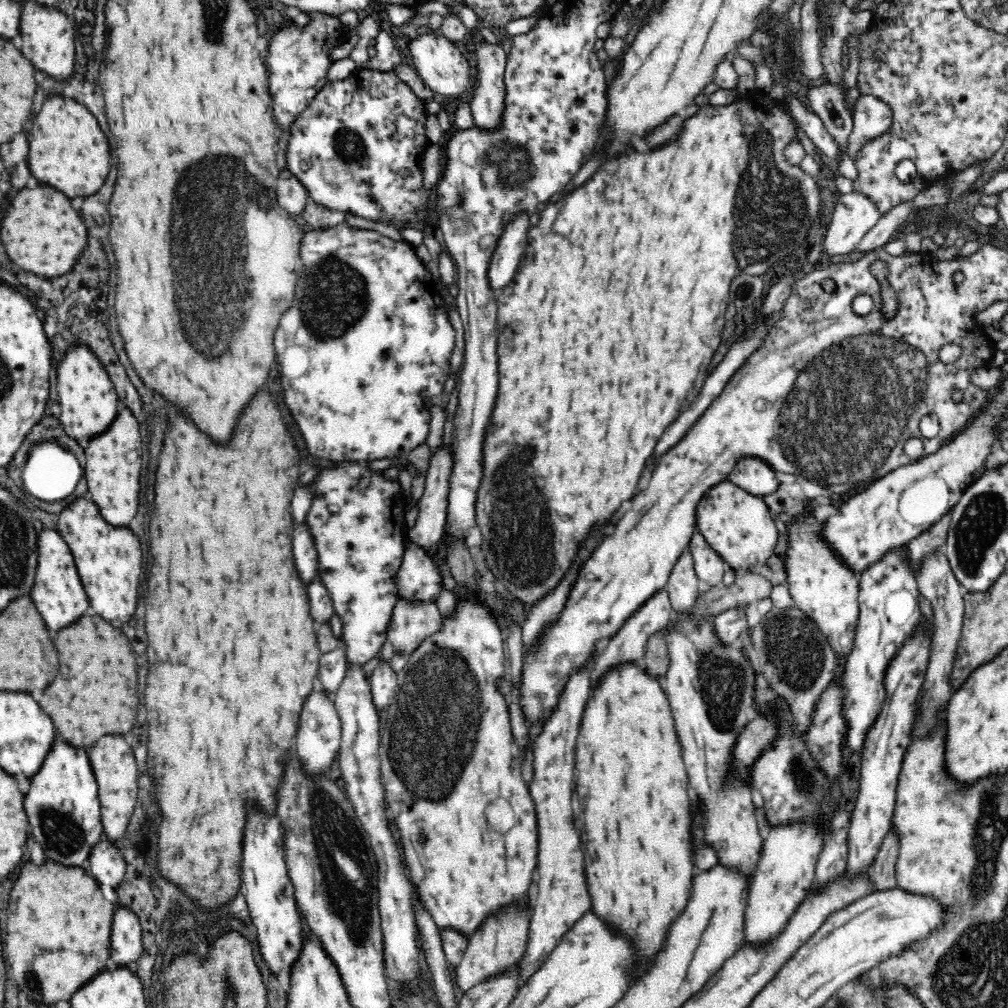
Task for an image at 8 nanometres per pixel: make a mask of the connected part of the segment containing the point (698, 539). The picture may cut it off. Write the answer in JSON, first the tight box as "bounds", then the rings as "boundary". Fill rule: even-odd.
{"bounds":[688,533,727,587],"boundary":[[[694,533],[690,538],[688,550],[693,556],[693,565],[697,577],[712,587],[721,585],[727,566],[724,559],[709,546],[700,533]]]}

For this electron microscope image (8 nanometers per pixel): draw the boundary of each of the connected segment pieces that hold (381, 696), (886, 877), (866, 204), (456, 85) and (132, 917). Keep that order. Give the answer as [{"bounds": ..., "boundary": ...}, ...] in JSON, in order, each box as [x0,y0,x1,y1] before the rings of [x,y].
[{"bounds":[369,659,397,712],"boundary":[[[380,659],[379,665],[372,670],[369,683],[370,691],[372,691],[372,701],[376,705],[376,712],[378,712],[391,703],[397,691],[397,674],[390,667],[389,662]]]},{"bounds":[869,828,900,891],"boundary":[[[891,828],[869,870],[870,885],[874,891],[898,887],[898,879],[895,877],[898,854],[900,854],[899,836]]]},{"bounds":[824,189,880,262],"boundary":[[[854,189],[851,193],[840,194],[824,238],[824,262],[852,252],[880,216],[876,205],[861,192]]]},{"bounds":[408,30,475,100],"boundary":[[[440,30],[419,34],[416,38],[409,40],[408,46],[418,76],[431,91],[460,100],[470,90],[475,79],[470,73],[470,64],[460,53],[455,42],[446,38]]]},{"bounds":[112,906,142,967],"boundary":[[[118,906],[112,922],[112,960],[135,967],[142,954],[142,928],[138,916],[126,906]]]}]

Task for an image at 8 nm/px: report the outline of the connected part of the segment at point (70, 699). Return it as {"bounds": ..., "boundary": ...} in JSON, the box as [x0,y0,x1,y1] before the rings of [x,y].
{"bounds":[38,616,138,748],"boundary":[[[82,616],[78,622],[74,622],[68,628],[62,628],[62,632],[56,632],[54,638],[56,650],[60,654],[60,674],[54,678],[54,682],[44,690],[42,700],[38,700],[42,704],[42,710],[52,716],[54,726],[58,730],[58,734],[62,734],[62,738],[66,738],[66,742],[74,744],[76,748],[91,747],[98,738],[106,736],[106,734],[126,734],[134,728],[136,724],[136,712],[138,712],[138,676],[118,676],[122,672],[122,662],[132,662],[134,664],[134,656],[132,656],[132,646],[128,642],[128,638],[120,632],[120,628],[114,628],[110,622],[102,620],[100,616]]]}

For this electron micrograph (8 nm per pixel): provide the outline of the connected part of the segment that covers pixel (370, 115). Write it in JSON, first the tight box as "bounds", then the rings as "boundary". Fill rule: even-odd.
{"bounds":[287,68,432,226],"boundary":[[[358,68],[343,80],[329,81],[290,125],[287,168],[298,177],[316,203],[342,214],[350,212],[366,220],[398,226],[406,222],[408,226],[412,220],[428,220],[430,210],[426,204],[432,191],[424,188],[421,164],[431,144],[424,133],[428,117],[424,106],[424,100],[393,70],[376,72]]]}

